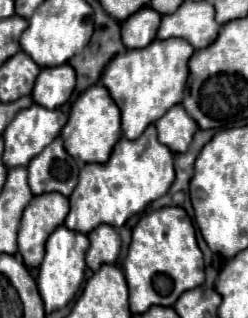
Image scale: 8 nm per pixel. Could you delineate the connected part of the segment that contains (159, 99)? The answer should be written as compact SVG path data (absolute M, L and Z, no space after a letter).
M182 38L154 40L142 50L128 50L120 56L114 56L104 68L100 78L102 86L110 92L112 100L122 112L122 132L126 138L138 138L150 124L154 124L170 106L182 102L184 86L188 80L188 60L194 54L194 48Z

